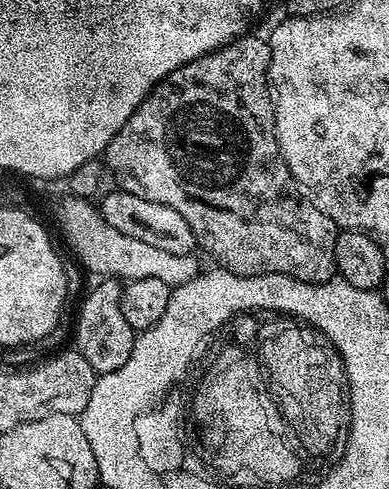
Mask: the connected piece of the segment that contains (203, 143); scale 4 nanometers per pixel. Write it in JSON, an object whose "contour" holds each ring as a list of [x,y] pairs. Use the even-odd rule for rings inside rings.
{"contour":[[[245,33],[230,43],[224,44],[216,51],[206,53],[194,61],[182,64],[174,73],[170,73],[153,87],[134,109],[134,113],[118,129],[118,133],[110,141],[108,150],[102,158],[112,170],[112,178],[118,184],[119,190],[129,191],[143,199],[149,199],[155,203],[164,203],[170,209],[182,213],[186,217],[186,225],[194,233],[197,244],[205,247],[229,275],[289,275],[291,279],[297,279],[303,283],[327,283],[336,275],[336,262],[334,261],[334,241],[338,234],[338,228],[334,220],[326,217],[318,205],[314,205],[312,196],[307,194],[300,182],[290,173],[286,161],[280,152],[278,137],[276,136],[276,105],[274,92],[270,86],[268,66],[272,60],[272,49],[267,42],[264,43],[253,33]]]}

